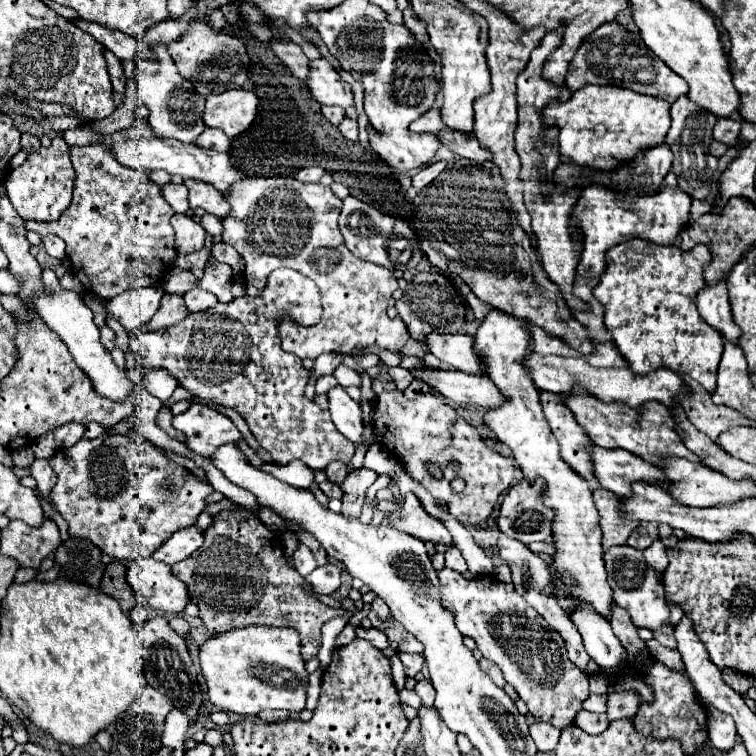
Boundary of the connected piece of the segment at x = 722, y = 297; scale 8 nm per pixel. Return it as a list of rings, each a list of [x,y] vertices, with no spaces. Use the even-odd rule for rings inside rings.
[[[720,280],[716,284],[706,284],[698,296],[696,296],[696,306],[700,316],[714,326],[716,330],[726,336],[728,342],[736,342],[740,336],[740,328],[734,324],[730,308],[728,308],[728,294],[726,294],[726,282]]]

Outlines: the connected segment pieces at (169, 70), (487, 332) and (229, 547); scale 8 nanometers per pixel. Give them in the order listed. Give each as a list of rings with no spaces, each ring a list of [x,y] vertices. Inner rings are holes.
[[[152,46],[158,52],[158,64],[144,64],[144,60],[136,62],[136,80],[140,84],[140,100],[148,106],[150,116],[148,122],[156,136],[162,138],[176,138],[180,142],[194,142],[204,130],[206,124],[202,120],[204,112],[204,96],[194,90],[194,84],[182,78],[170,60],[166,46]]]
[[[492,308],[474,334],[474,340],[476,350],[482,356],[488,356],[488,376],[492,378],[492,382],[496,382],[498,390],[510,398],[510,404],[486,410],[486,426],[496,434],[500,442],[512,448],[514,458],[528,480],[534,480],[536,476],[542,476],[546,480],[544,504],[548,504],[548,508],[556,512],[552,524],[556,540],[556,572],[552,570],[552,578],[556,582],[556,596],[560,596],[560,606],[570,612],[570,608],[574,608],[578,602],[590,602],[596,612],[608,616],[612,604],[612,588],[606,582],[602,560],[602,532],[598,524],[598,510],[592,502],[592,490],[588,488],[588,482],[576,476],[576,472],[572,472],[572,468],[568,468],[568,464],[564,464],[564,460],[560,458],[560,448],[552,436],[540,404],[540,392],[534,386],[530,368],[526,368],[524,364],[524,360],[534,352],[530,324],[522,318]],[[568,580],[574,580],[576,584],[568,584]]]
[[[242,506],[214,516],[214,522],[204,532],[204,544],[200,550],[196,550],[188,560],[174,564],[172,572],[186,584],[190,600],[200,608],[198,618],[204,622],[208,632],[226,632],[230,628],[242,628],[250,624],[290,626],[300,632],[302,658],[310,660],[318,654],[322,670],[330,664],[336,636],[348,622],[346,618],[336,618],[346,616],[346,610],[330,608],[314,596],[302,592],[304,580],[288,566],[279,533],[267,529]],[[228,536],[231,540],[216,540]]]

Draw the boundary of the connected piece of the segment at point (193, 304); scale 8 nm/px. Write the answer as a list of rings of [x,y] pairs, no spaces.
[[[194,288],[194,290],[184,294],[184,302],[188,306],[188,312],[202,312],[202,310],[212,308],[214,304],[218,304],[218,298],[208,290]]]

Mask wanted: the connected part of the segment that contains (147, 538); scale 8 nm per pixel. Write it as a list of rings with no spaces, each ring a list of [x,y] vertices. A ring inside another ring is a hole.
[[[102,434],[94,440],[82,438],[70,448],[60,448],[52,456],[50,466],[58,474],[58,482],[52,490],[52,502],[68,522],[70,534],[92,540],[104,554],[124,562],[152,556],[156,548],[172,536],[172,532],[192,526],[204,510],[208,494],[214,490],[208,480],[198,478],[188,468],[170,460],[162,448],[152,442],[136,442],[134,438],[120,434]]]

